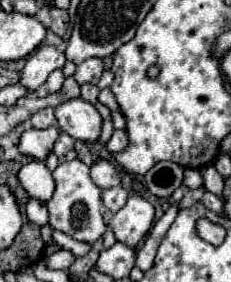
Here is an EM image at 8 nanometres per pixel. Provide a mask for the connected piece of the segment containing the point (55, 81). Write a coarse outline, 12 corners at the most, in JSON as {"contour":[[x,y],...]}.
{"contour":[[61,70],[49,74],[47,82],[35,90],[45,98],[61,90],[65,80]]}

